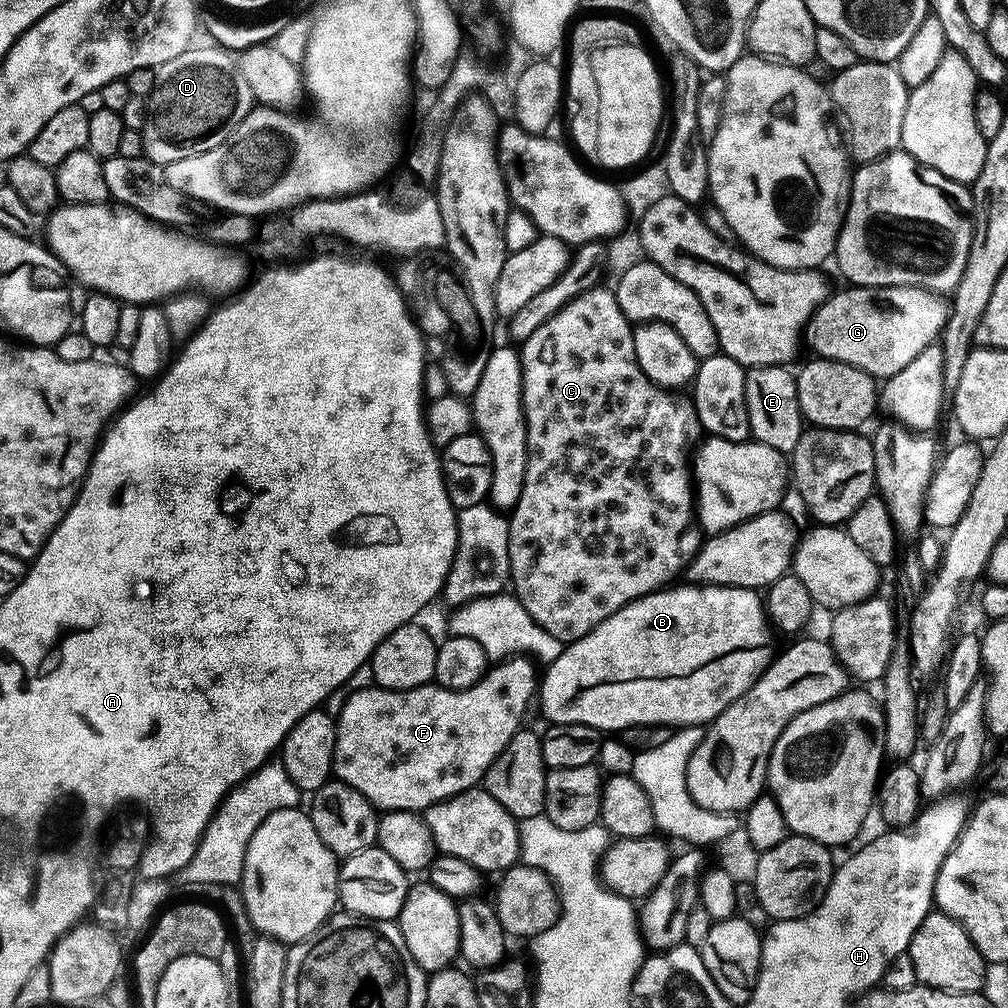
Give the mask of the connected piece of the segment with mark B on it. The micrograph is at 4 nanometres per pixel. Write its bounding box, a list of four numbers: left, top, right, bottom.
[538,582,778,734]

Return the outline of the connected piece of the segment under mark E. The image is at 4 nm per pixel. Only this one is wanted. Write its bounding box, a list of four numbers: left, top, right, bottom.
[744,364,806,454]

